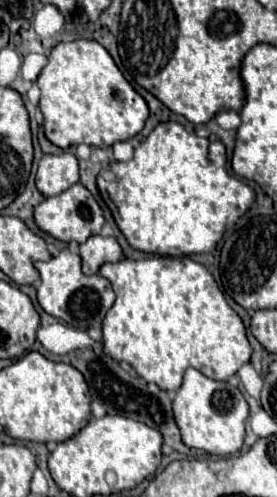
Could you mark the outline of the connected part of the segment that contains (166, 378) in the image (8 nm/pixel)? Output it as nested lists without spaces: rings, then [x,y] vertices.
[[[148,257],[148,259],[140,259],[140,261],[132,261],[132,259],[120,259],[118,263],[106,263],[104,267],[100,267],[100,275],[106,277],[110,283],[112,283],[112,289],[116,293],[116,301],[114,305],[110,307],[110,311],[106,313],[104,317],[104,323],[102,323],[102,341],[104,341],[104,353],[110,355],[112,359],[116,361],[126,361],[132,365],[132,369],[144,377],[148,383],[156,383],[162,391],[178,391],[180,385],[182,385],[182,375],[188,367],[194,367],[198,371],[202,371],[202,375],[208,375],[210,379],[216,379],[216,381],[226,381],[230,375],[234,375],[244,363],[250,361],[250,355],[252,355],[252,347],[246,339],[246,331],[244,331],[244,323],[240,319],[240,315],[226,303],[224,295],[220,293],[214,277],[208,273],[208,269],[200,263],[194,263],[190,257]]]

